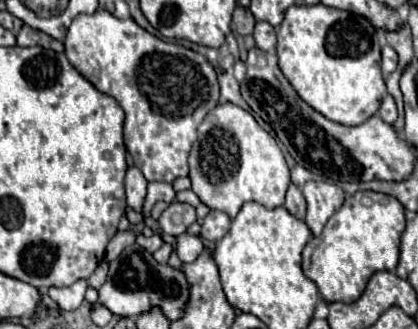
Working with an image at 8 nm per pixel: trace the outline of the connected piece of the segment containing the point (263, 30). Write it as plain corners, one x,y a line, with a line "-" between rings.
267,21
255,23
253,37
255,37
255,43
257,43
259,49
263,49
263,51
275,49
275,43
277,43
277,31
275,31
275,27
273,27
271,23
267,23

